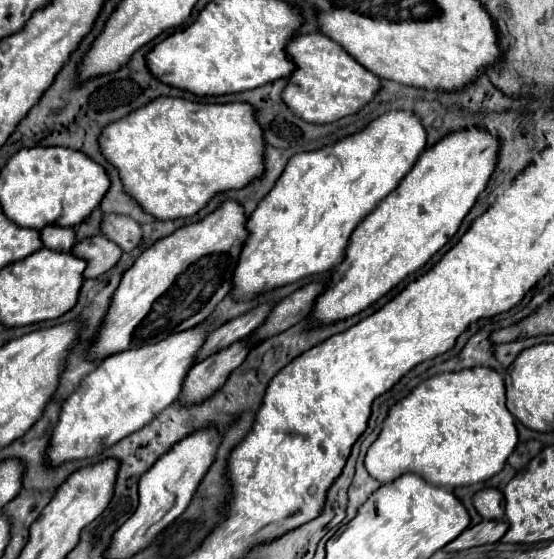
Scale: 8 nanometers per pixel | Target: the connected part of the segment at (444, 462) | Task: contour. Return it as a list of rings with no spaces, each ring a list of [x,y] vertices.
[[[484,366],[436,374],[394,404],[378,440],[368,448],[364,466],[380,484],[414,472],[440,488],[484,482],[498,474],[516,448],[516,420],[506,408],[502,376]]]

